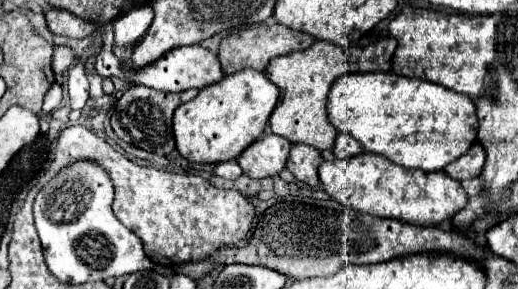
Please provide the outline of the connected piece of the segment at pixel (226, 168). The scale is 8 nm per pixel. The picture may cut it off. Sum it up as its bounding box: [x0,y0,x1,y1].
[214,161,240,179]

